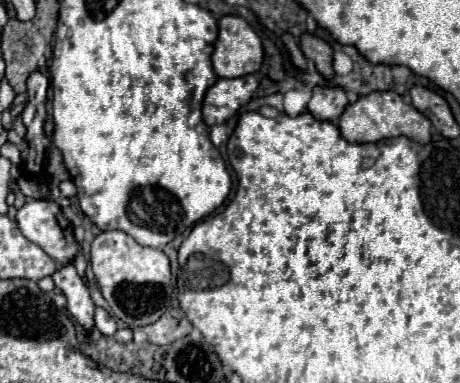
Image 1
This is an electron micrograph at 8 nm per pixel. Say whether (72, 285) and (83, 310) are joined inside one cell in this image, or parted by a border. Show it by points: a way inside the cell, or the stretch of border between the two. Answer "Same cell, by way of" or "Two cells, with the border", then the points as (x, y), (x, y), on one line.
Same cell, by way of (84, 295)

